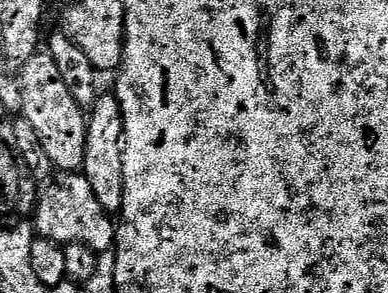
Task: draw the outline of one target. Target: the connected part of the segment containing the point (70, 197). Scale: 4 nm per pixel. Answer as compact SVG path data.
M70 175L63 185L58 185L55 189L50 189L38 201L38 214L34 217L34 225L38 228L37 236L46 238L54 242L55 245L69 245L84 247L87 245L90 249L95 249L98 253L106 253L115 248L116 245L116 225L111 214L106 212L100 199L97 197L96 191L93 189L92 183L88 181L85 175Z

